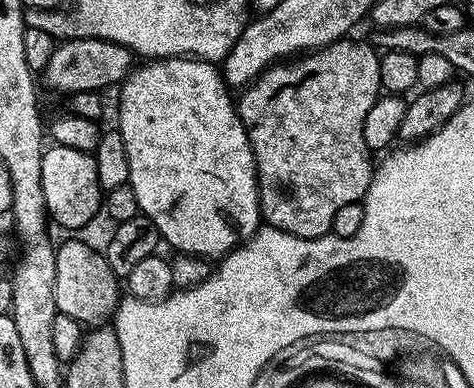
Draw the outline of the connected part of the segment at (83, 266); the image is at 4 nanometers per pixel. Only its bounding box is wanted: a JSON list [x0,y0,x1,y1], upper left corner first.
[55,241,123,327]

